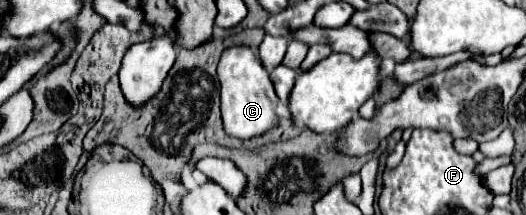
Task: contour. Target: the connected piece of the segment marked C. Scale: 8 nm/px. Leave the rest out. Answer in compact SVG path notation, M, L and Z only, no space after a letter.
M232 46L222 52L218 62L218 82L222 98L222 120L224 130L240 140L260 136L276 126L276 92L268 78L268 70L262 66L256 48L250 46Z

